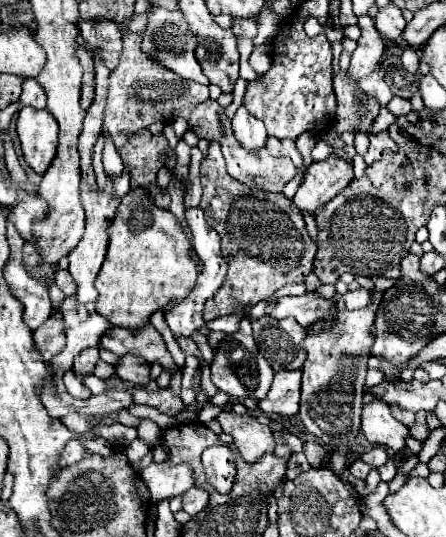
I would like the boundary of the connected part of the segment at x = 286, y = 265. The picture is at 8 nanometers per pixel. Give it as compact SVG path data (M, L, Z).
M217 142L209 144L209 154L201 160L201 186L201 208L207 224L219 232L221 250L229 264L223 286L205 306L205 322L269 300L289 282L305 282L313 268L317 244L307 234L303 216L291 200L235 182L225 170Z

